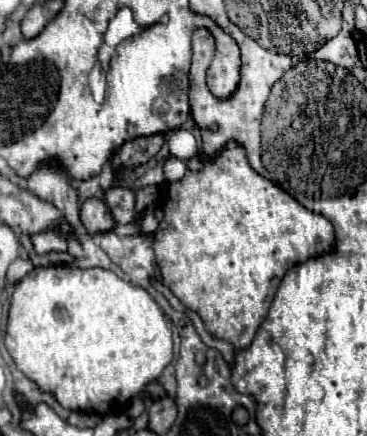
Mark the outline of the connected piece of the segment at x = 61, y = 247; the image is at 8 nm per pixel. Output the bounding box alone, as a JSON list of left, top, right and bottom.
[32,231,66,253]

